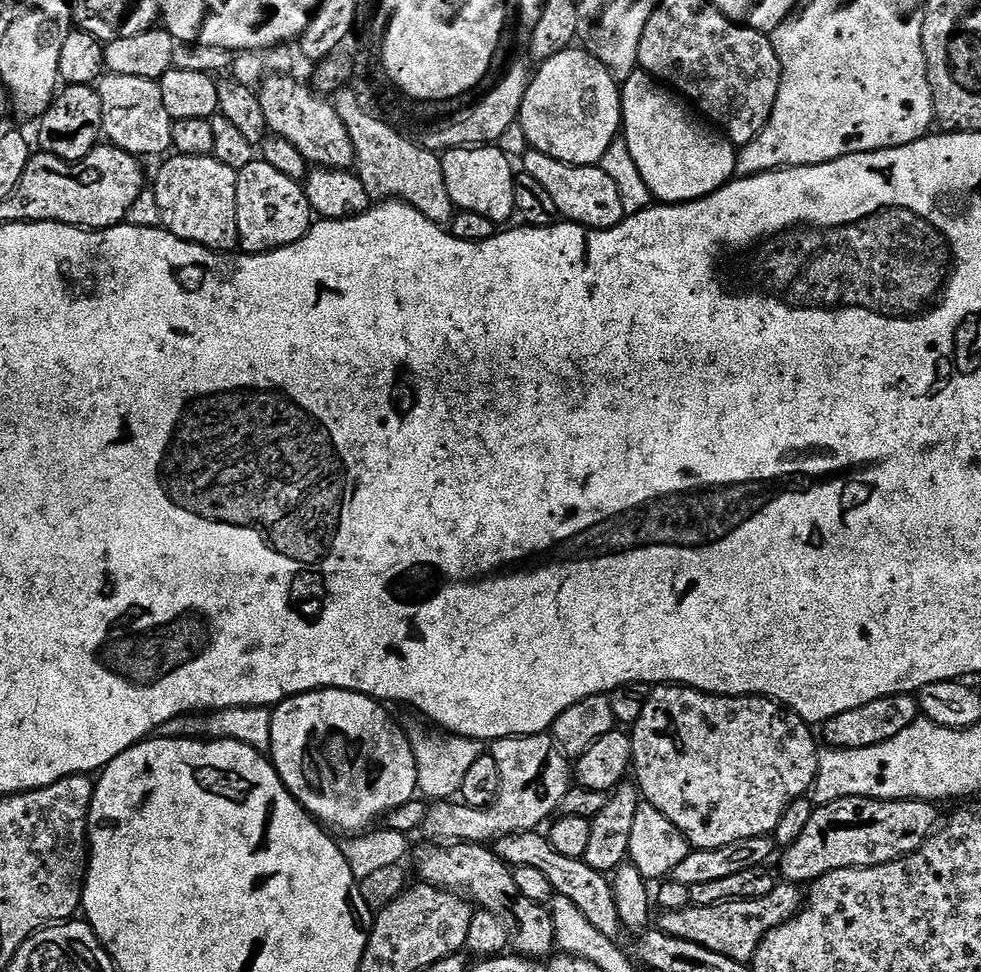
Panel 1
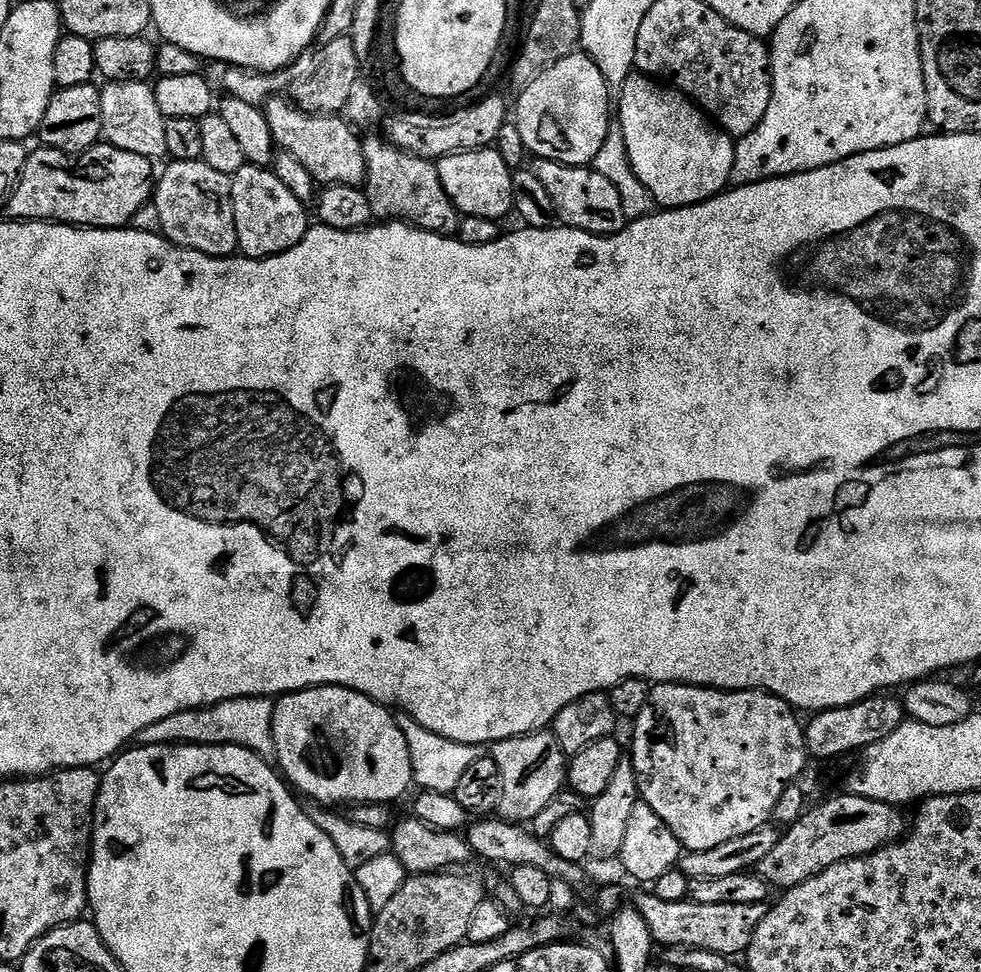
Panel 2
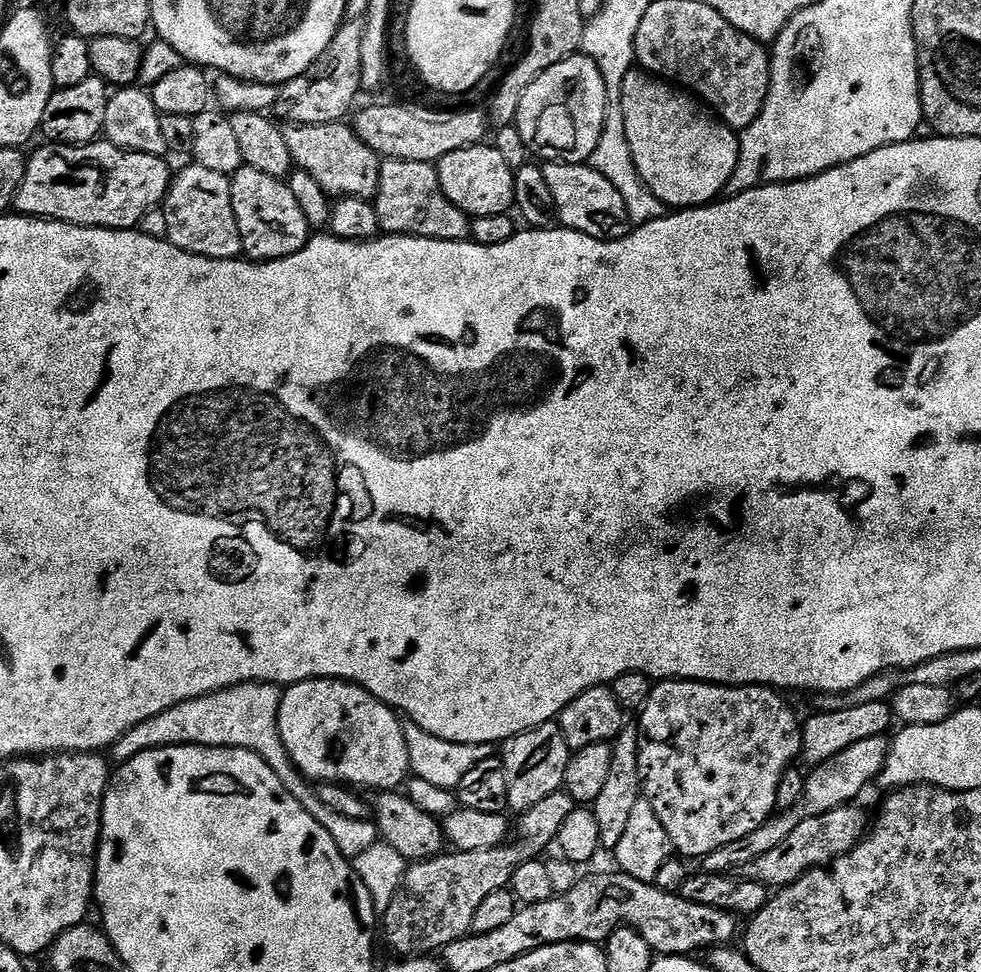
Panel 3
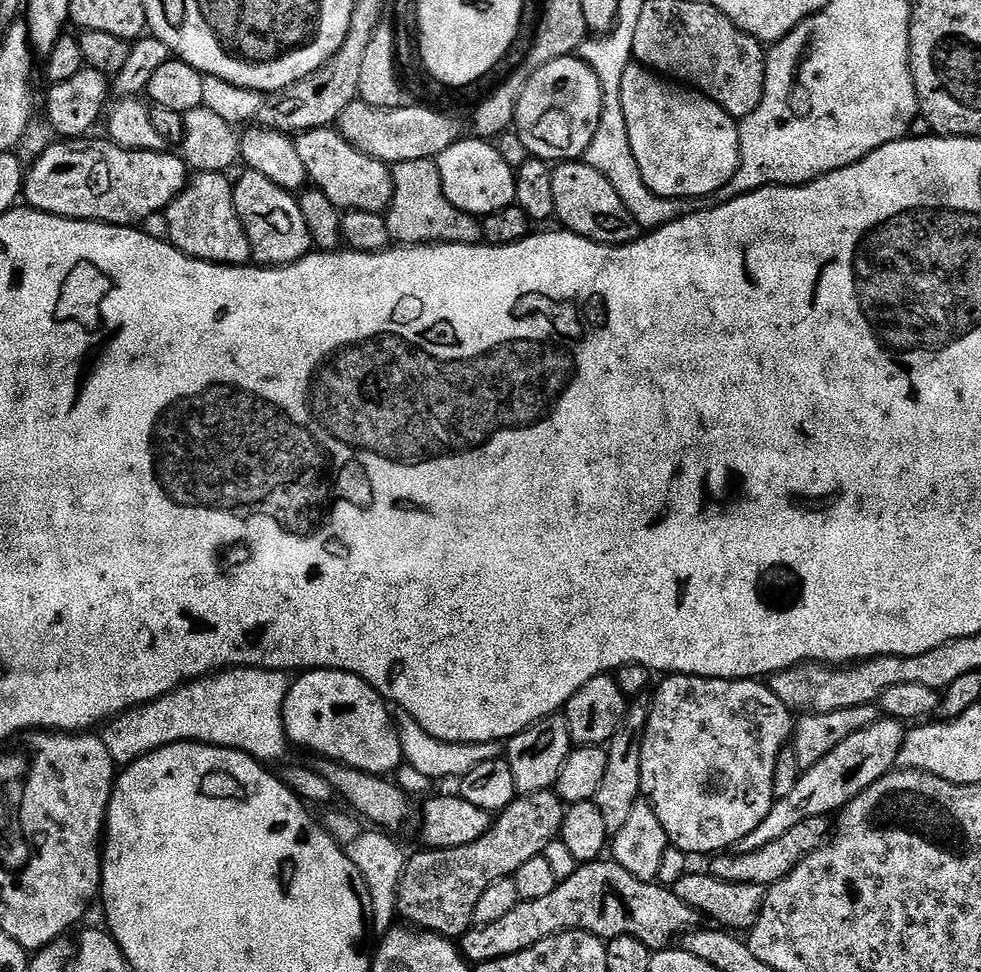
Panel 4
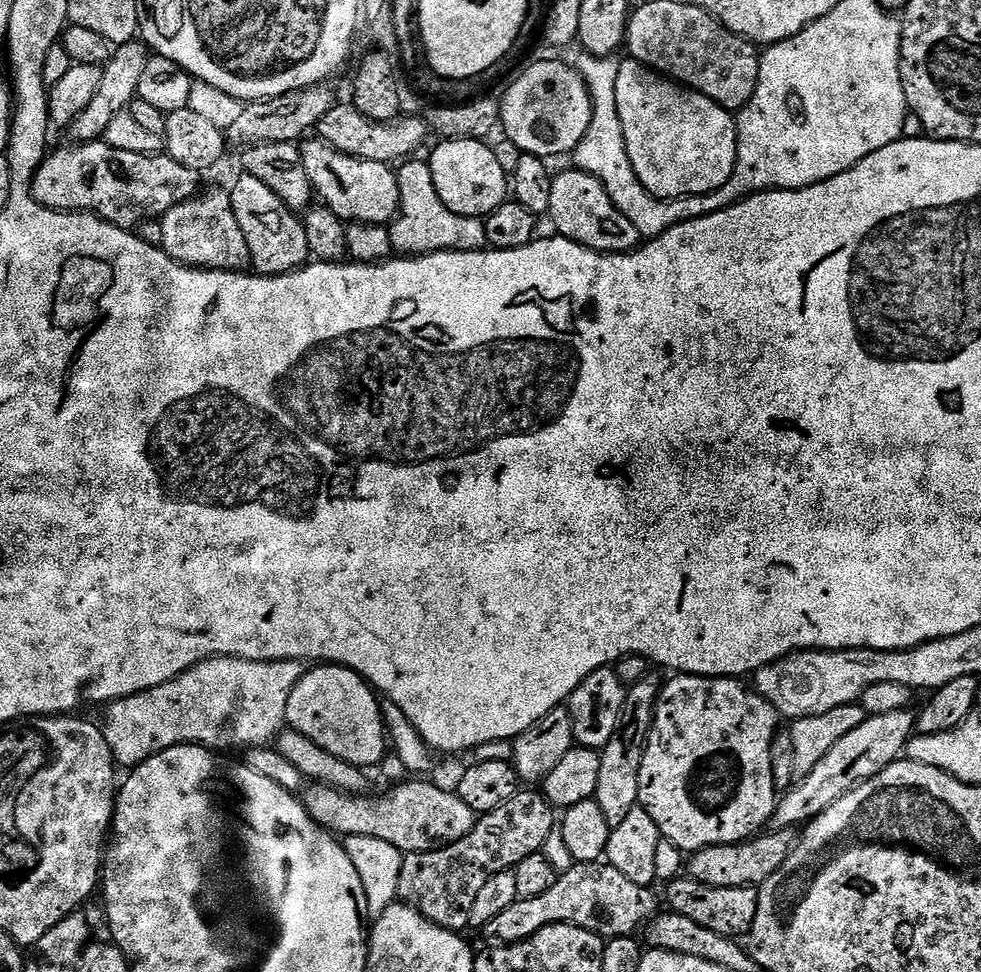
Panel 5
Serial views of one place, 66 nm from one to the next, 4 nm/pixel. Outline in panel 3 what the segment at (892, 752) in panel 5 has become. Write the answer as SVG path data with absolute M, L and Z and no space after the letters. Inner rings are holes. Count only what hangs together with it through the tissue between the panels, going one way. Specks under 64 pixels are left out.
M887 735L862 738L862 742L854 742L850 746L846 746L846 750L842 750L842 754L834 754L834 758L815 765L809 771L812 773L807 773L804 776L802 796L798 798L798 802L793 808L786 808L769 816L765 824L758 826L758 830L746 834L746 838L737 838L735 842L729 842L727 846L718 846L718 850L714 850L709 856L703 857L703 871L732 874L737 870L743 870L746 862L754 862L754 858L762 858L762 854L774 850L774 846L782 846L785 838L801 822L806 822L806 818L826 814L830 810L838 810L844 804L853 803L857 799L855 796L871 780L873 783L879 777L888 757L889 743L890 740Z

